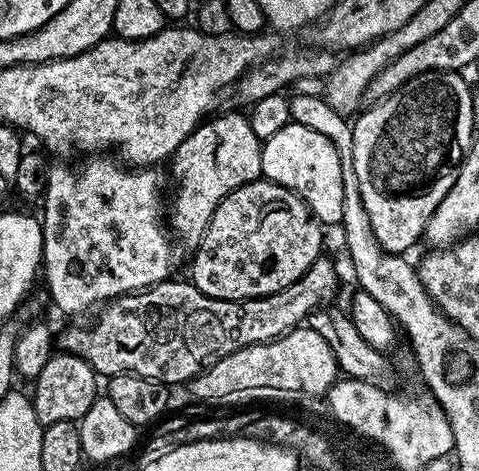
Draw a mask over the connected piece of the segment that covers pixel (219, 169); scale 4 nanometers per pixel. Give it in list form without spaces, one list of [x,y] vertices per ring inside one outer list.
[[[225,113],[222,117],[210,116],[197,126],[195,132],[173,152],[173,173],[181,180],[177,205],[193,209],[194,234],[200,235],[211,223],[215,207],[231,191],[261,177],[261,147],[263,142],[255,135],[252,120],[241,113]]]

